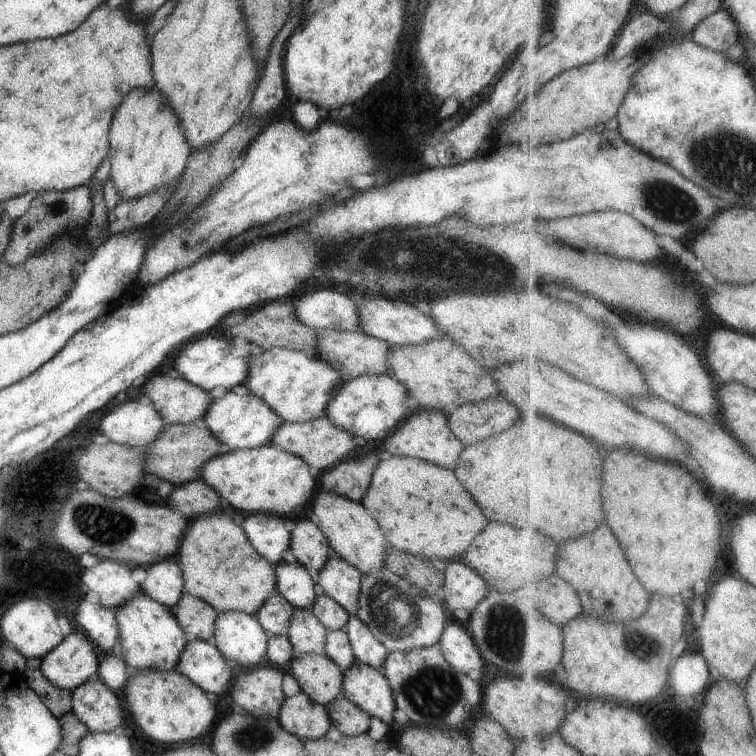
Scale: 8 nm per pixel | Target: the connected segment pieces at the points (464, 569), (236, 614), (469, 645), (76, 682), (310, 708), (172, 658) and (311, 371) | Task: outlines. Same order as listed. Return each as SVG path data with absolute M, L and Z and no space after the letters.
M462 560L446 562L444 584L439 597L444 601L446 610L454 612L458 608L471 613L474 606L486 598L489 590L487 582Z
M234 610L218 613L210 642L226 660L252 669L265 663L269 637L255 615Z
M450 624L442 632L438 646L446 659L458 672L476 676L484 670L484 661L472 637L463 624Z
M76 628L46 653L39 669L54 687L72 691L97 674L98 656L94 645Z
M302 691L284 699L277 720L286 732L303 742L326 736L332 724L327 708Z
M140 592L124 606L110 610L116 614L118 621L119 638L116 650L131 671L175 670L183 648L186 648L190 641L190 636L178 624L172 608Z
M272 347L261 355L250 356L248 364L250 364L250 370L248 370L248 376L242 382L242 386L246 387L250 394L254 394L262 402L266 402L284 422L306 422L306 420L314 420L314 418L324 415L326 404L330 402L330 398L338 392L338 388L345 382L345 380L342 380L338 367L326 362L323 357L320 357L315 352L307 353Z

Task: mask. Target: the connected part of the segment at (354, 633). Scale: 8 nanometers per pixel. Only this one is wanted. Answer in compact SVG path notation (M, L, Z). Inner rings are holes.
M350 615L345 630L356 662L382 669L388 649L375 638L366 624L356 615Z

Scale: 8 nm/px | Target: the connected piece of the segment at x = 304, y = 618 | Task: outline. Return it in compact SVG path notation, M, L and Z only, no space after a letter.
M296 608L290 618L286 636L296 655L324 655L327 628L314 616L312 609Z

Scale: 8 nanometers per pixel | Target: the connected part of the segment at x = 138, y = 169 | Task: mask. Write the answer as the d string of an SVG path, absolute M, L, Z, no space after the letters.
M154 88L150 92L146 90L134 90L130 96L124 98L124 102L118 106L118 112L114 114L114 120L110 124L110 180L114 182L116 190L120 193L121 200L142 198L156 190L170 190L180 180L191 153L191 146L186 140L186 132L176 116L176 112L166 104L164 96Z

